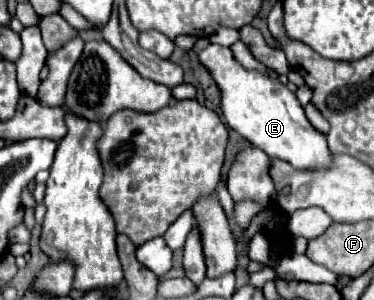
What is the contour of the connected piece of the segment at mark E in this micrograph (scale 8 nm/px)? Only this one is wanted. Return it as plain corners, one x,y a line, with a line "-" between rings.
208,44
204,50
200,50
198,62
210,72
220,90
220,110
226,124
242,138
262,148
270,158
286,160
300,170
322,168
330,164
326,136
310,126
298,98
280,80
256,70
246,70
232,56
230,48
224,48
220,44

